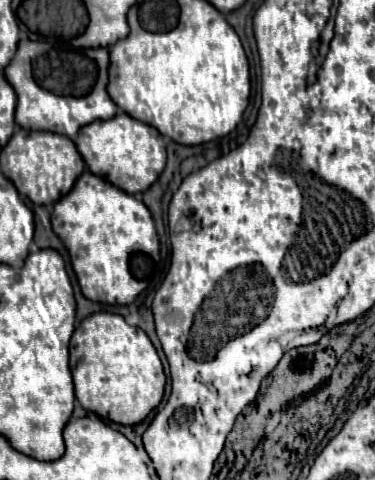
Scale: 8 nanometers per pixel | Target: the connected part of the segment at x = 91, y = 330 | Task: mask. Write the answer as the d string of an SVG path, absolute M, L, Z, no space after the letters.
M96 312L80 322L70 340L70 370L74 378L76 398L82 404L82 408L118 424L142 422L160 404L164 396L166 376L156 348L152 346L144 330L140 330L138 326L130 326L120 314Z

